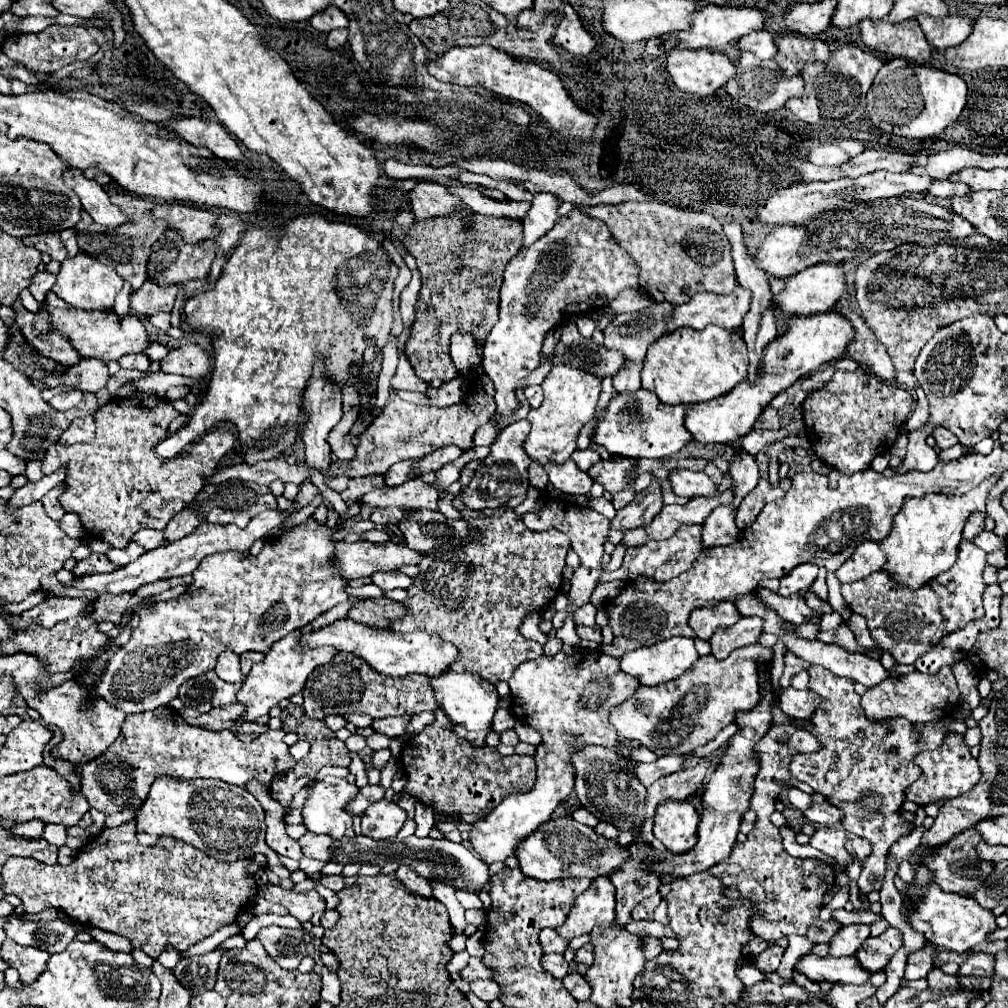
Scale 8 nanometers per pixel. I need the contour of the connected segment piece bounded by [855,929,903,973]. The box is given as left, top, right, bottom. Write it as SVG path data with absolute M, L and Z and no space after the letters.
M887 929L883 935L867 939L867 945L863 945L863 949L855 953L855 957L859 965L863 965L863 969L875 973L879 969L885 969L893 953L901 947L903 947L903 935L897 929Z

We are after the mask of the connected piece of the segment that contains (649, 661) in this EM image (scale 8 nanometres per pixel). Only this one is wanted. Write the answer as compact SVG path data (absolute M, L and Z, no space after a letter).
M673 637L673 639L667 639L667 641L657 641L649 647L639 647L631 653L625 653L621 657L621 669L623 673L627 675L633 675L639 679L641 685L659 685L659 683L667 683L667 681L673 681L675 677L683 675L689 667L693 667L693 663L699 659L697 651L695 651L695 645L693 645L693 639L689 637Z

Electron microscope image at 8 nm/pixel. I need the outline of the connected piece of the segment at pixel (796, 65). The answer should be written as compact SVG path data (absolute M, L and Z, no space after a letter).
M779 35L775 37L775 45L777 45L775 63L787 75L799 75L799 71L807 63L827 61L831 55L829 47L823 41L807 39L799 35L785 35L785 37Z

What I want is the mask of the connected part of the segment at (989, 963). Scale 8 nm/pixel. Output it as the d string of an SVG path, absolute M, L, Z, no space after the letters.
M987 953L971 955L959 969L957 975L975 975L975 977L995 977L995 959Z

